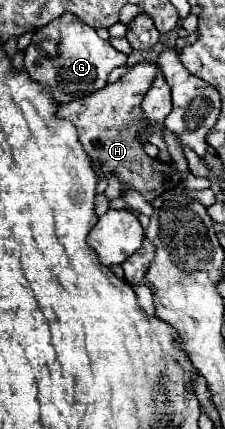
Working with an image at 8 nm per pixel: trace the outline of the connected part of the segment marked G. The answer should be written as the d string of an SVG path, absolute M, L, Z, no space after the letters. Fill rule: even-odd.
M63 16L61 20L53 20L45 28L37 30L25 50L27 74L37 84L51 86L51 96L59 104L67 104L101 90L107 84L111 70L125 64L127 54L117 52L107 40L101 40L91 26L75 20L73 16Z

